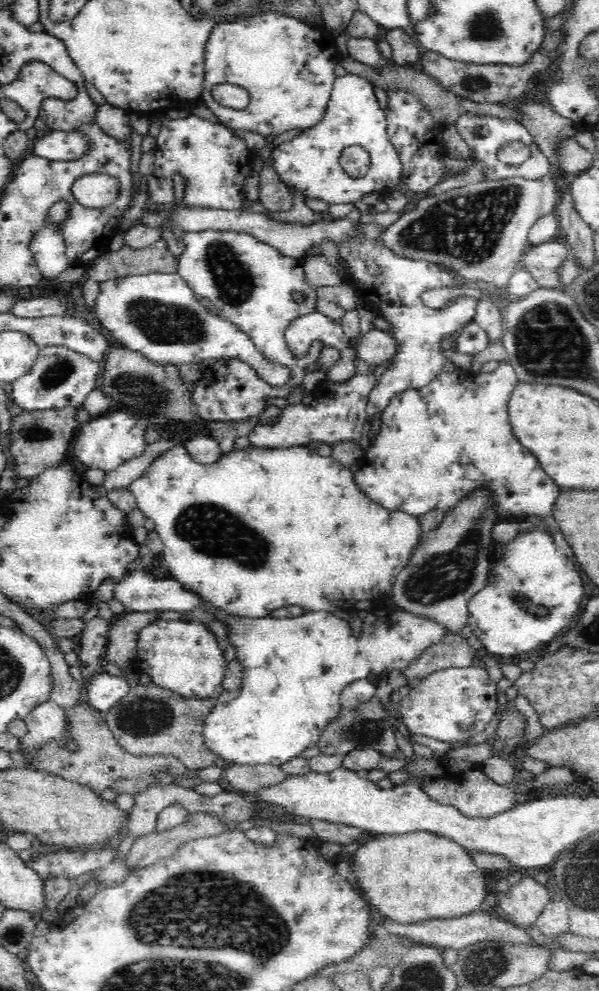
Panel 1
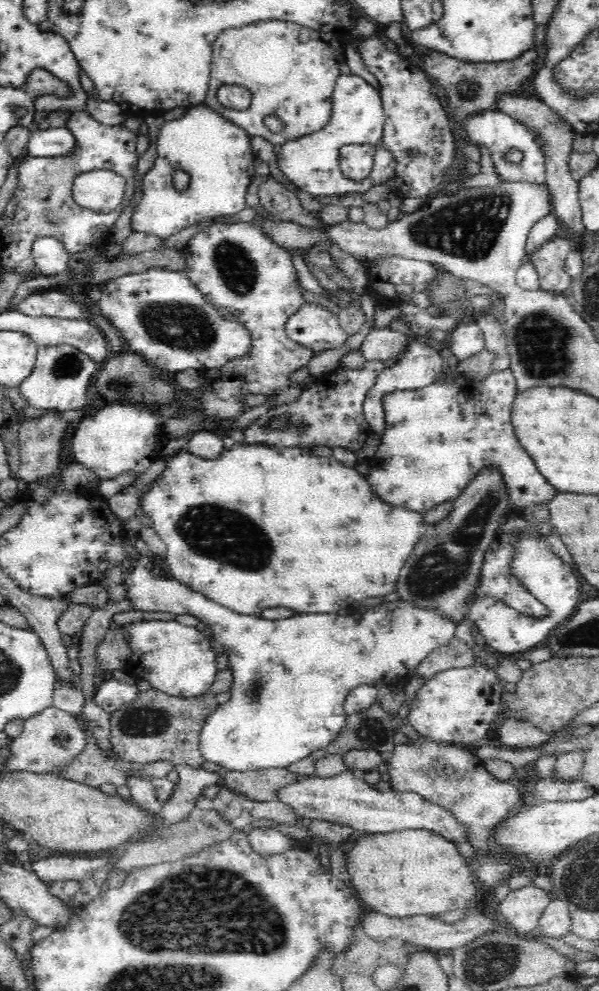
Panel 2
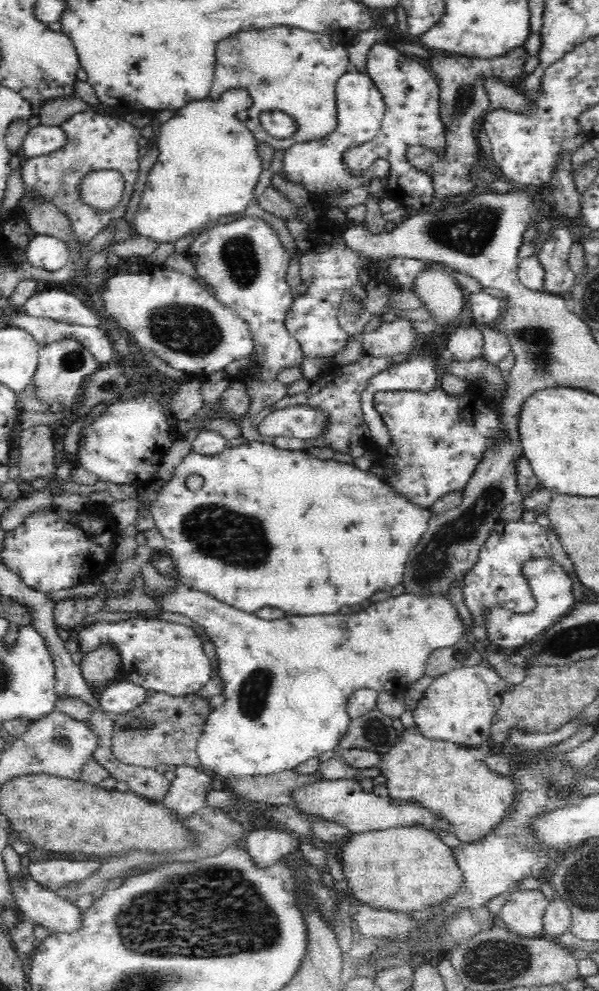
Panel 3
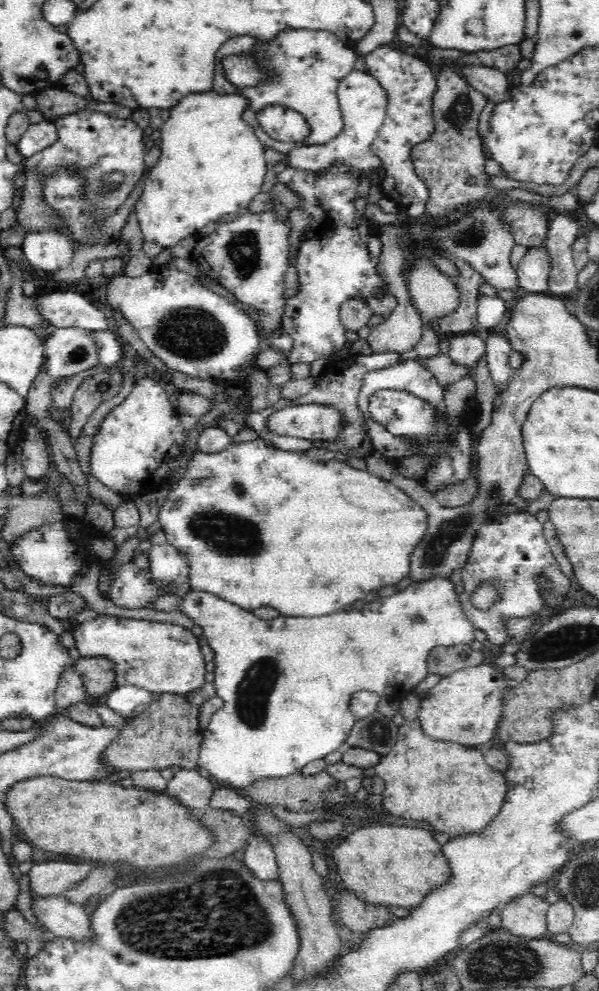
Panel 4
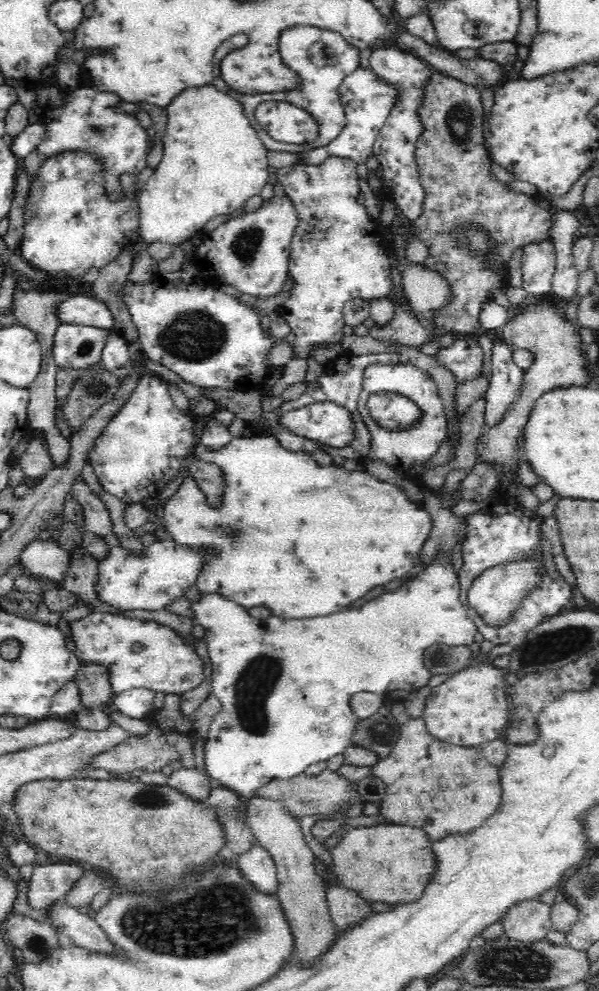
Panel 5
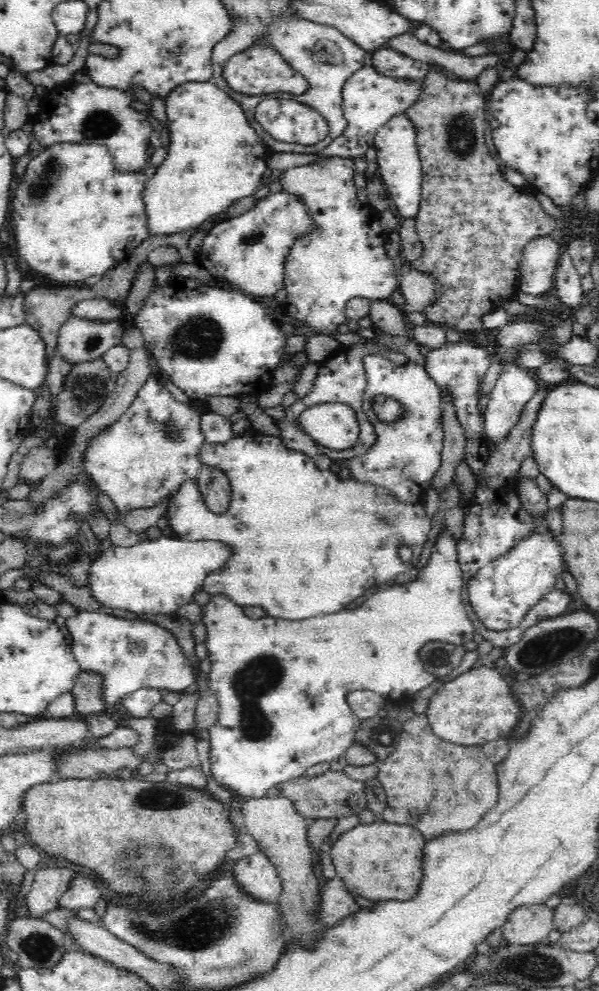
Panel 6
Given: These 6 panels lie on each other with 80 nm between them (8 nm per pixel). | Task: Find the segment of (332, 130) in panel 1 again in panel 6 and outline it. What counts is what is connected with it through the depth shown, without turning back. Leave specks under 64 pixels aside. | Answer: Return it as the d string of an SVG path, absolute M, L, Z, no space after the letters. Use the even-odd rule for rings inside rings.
M364 65L346 80L342 88L343 111L347 120L346 130L330 146L318 152L318 157L354 159L364 156L366 150L375 143L378 129L386 122L390 122L390 118L394 118L396 114L407 112L408 108L418 100L422 88L424 88L424 79L412 81L412 79L390 77L380 74L374 65Z

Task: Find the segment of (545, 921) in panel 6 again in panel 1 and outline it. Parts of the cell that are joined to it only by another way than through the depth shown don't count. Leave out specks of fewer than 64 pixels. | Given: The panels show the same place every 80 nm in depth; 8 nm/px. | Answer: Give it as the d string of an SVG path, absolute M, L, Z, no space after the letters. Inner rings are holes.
M528 876L511 885L498 903L510 922L528 929L531 924L535 924L540 913L550 902L550 894L546 887Z

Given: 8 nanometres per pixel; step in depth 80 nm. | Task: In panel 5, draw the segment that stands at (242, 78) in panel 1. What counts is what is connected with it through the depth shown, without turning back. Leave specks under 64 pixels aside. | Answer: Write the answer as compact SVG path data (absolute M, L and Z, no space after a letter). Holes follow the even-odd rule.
M296 25L292 28L284 30L279 36L278 54L279 58L284 61L288 69L292 69L300 75L300 88L298 90L282 90L282 92L270 92L262 94L244 94L230 88L221 75L221 62L223 58L236 50L243 49L248 44L248 36L246 34L236 34L231 38L226 39L222 44L217 46L213 56L213 83L218 90L235 98L238 102L243 104L245 115L248 117L250 124L256 130L257 135L265 144L268 150L276 152L292 152L303 153L310 149L326 146L332 142L346 126L345 110L342 106L339 88L342 81L352 74L354 70L360 67L360 49L348 41L346 41L342 34L333 32L332 30L317 28L310 25ZM314 44L322 44L322 53L320 56L310 56L310 48ZM271 100L288 101L310 113L314 120L318 121L320 125L320 134L318 138L312 142L305 142L304 144L292 144L288 142L278 142L274 140L256 120L255 110L262 102Z

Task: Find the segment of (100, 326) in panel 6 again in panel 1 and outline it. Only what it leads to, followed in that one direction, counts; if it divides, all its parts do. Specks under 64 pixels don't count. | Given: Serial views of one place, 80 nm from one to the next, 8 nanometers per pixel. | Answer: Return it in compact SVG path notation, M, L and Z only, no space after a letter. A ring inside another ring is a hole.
M67 346L39 347L31 372L12 384L12 391L8 395L9 404L18 405L26 411L60 409L66 406L82 407L86 396L97 387L98 376L100 364L84 354L74 352Z

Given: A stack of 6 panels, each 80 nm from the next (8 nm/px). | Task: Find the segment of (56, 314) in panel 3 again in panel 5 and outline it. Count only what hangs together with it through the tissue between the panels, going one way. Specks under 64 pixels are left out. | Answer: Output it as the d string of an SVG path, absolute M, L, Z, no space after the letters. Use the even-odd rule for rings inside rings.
M73 294L57 309L60 324L80 324L107 329L114 327L114 316L108 306L96 297Z

